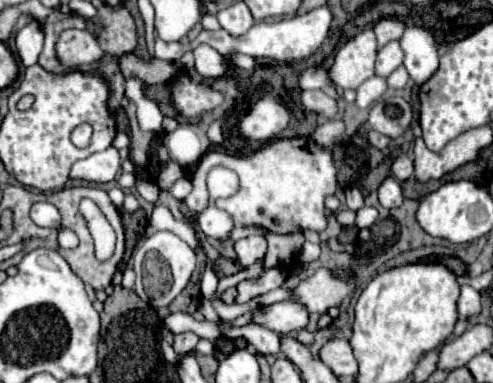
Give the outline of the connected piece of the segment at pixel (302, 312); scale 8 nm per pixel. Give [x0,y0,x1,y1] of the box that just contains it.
[254,299,308,333]

